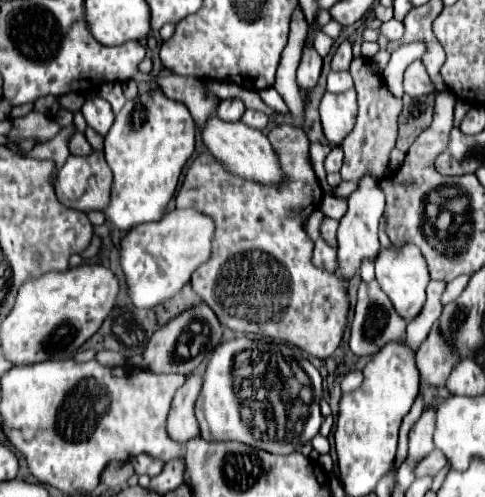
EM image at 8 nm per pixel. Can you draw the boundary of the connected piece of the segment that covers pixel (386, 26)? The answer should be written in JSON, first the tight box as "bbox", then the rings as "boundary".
{"bbox":[382,18,404,40],"boundary":[[[396,18],[388,20],[382,24],[382,34],[388,38],[388,40],[400,40],[404,36],[404,24]]]}

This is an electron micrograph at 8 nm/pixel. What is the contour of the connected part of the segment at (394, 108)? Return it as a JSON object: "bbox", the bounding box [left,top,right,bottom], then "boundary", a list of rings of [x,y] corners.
{"bbox":[340,56,402,180],"boundary":[[[364,56],[354,58],[350,66],[350,74],[354,78],[356,94],[358,94],[358,118],[356,118],[354,130],[342,142],[344,164],[340,174],[342,174],[342,180],[360,180],[368,172],[382,178],[384,168],[388,164],[390,150],[394,148],[394,142],[396,142],[398,116],[402,112],[402,98],[396,98],[390,94],[382,76],[374,70],[372,62]]]}

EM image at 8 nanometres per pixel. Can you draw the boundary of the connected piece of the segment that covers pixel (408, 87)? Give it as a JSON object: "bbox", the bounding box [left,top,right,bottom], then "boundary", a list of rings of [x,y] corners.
{"bbox":[404,60,436,98],"boundary":[[[414,60],[406,72],[404,72],[404,92],[412,98],[418,98],[418,96],[426,96],[426,94],[432,94],[436,92],[422,60]]]}

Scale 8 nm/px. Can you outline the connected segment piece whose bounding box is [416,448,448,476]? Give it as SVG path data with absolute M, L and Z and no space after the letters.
M436 448L436 450L432 450L432 452L416 466L416 476L426 476L426 474L436 476L436 472L438 472L440 468L444 468L446 462L448 462L446 456L444 456L442 452L438 452L438 448Z

